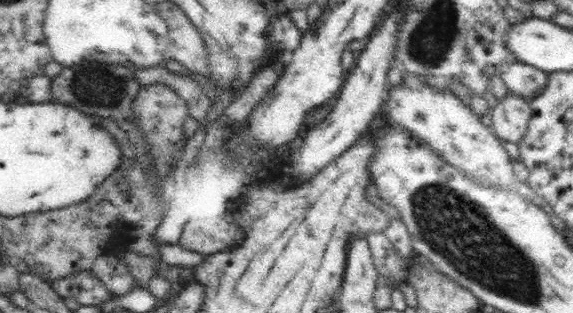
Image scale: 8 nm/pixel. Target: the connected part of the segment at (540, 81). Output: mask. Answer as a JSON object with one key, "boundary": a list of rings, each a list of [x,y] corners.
{"boundary":[[[517,60],[509,63],[498,78],[499,87],[527,101],[535,99],[547,85],[547,72]]]}

